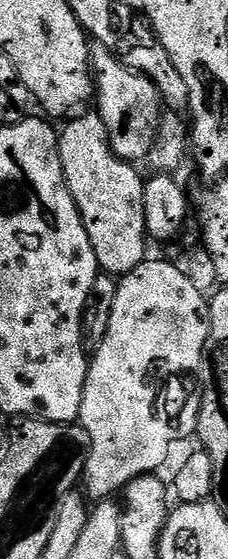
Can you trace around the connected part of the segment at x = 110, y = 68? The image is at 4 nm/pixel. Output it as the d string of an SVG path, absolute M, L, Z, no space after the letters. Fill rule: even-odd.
M101 46L90 54L90 66L96 77L96 111L108 130L110 145L121 160L145 161L158 137L164 105L151 80L126 67L115 53Z

